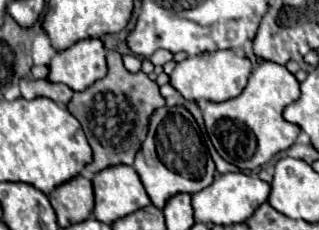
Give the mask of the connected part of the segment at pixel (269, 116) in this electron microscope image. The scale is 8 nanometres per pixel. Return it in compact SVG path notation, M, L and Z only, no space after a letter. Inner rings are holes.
M264 60L252 70L248 86L240 96L224 102L204 100L200 102L200 110L206 122L206 132L218 154L240 170L254 170L296 142L300 126L286 122L282 112L298 96L300 86L296 76L290 74L286 66Z

